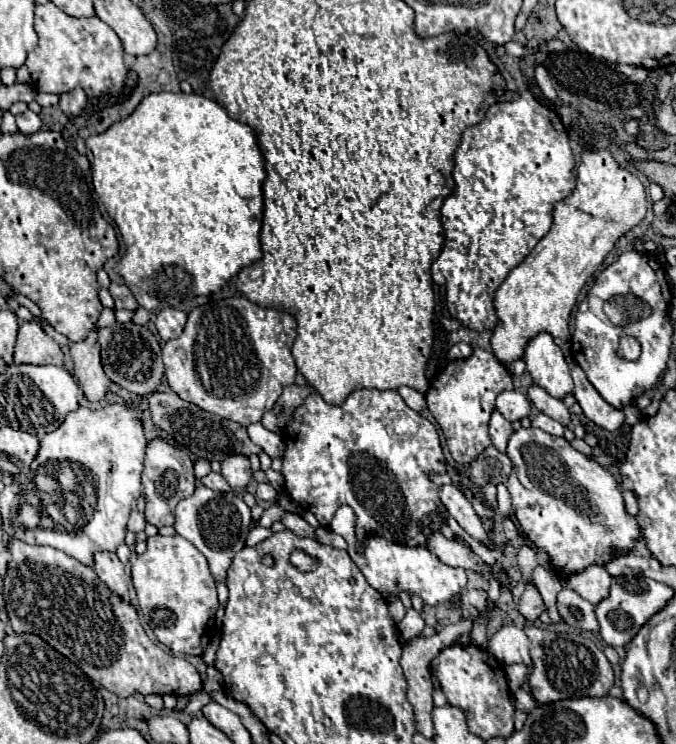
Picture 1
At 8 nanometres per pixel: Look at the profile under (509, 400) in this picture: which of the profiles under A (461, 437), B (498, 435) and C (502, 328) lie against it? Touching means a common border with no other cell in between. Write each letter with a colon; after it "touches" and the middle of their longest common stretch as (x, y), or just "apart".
A: touches (498, 394)
B: touches (503, 416)
C: apart

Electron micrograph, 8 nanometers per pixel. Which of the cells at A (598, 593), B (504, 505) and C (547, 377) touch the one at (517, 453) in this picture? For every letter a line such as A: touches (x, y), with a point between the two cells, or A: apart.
A: touches (582, 570)
B: touches (511, 499)
C: apart

